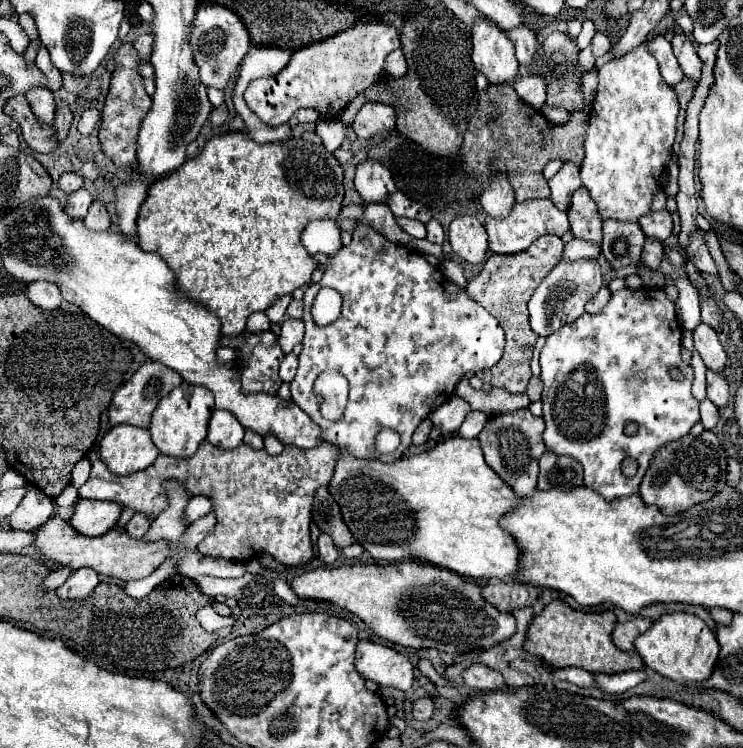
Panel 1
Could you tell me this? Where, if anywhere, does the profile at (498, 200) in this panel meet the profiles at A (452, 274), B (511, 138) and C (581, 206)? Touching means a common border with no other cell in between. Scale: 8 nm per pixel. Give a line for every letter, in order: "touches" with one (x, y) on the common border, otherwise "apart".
A: apart
B: touches (493, 178)
C: apart

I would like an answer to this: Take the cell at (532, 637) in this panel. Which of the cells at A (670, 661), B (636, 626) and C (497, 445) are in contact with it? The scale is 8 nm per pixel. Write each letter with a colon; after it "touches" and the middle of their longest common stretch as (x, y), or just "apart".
A: touches (641, 658)
B: touches (615, 644)
C: apart

